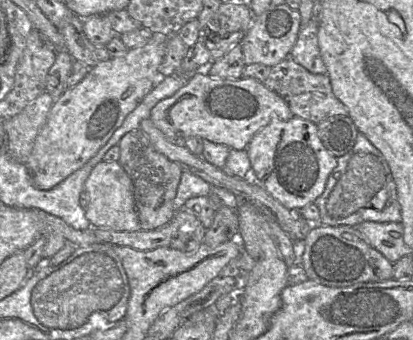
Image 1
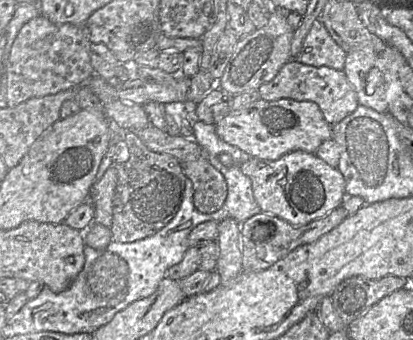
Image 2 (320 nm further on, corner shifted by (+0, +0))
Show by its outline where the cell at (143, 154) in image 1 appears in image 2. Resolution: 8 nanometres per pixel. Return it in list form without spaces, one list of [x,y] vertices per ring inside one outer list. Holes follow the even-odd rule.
[[[126,132],[124,138],[129,148],[129,159],[115,164],[117,184],[112,200],[110,229],[111,241],[128,243],[155,234],[176,215],[183,199],[186,175],[177,158],[151,151],[135,132]]]

